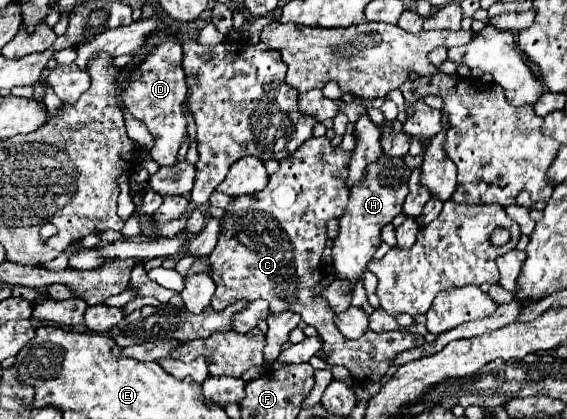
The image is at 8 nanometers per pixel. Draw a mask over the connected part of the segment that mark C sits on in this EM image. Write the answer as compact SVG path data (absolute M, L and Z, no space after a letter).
M309 137L297 151L289 153L279 161L279 171L271 175L267 187L253 195L241 195L233 199L221 217L219 241L209 255L211 261L211 277L217 285L217 291L211 299L211 307L215 311L223 311L237 301L253 301L265 299L269 301L269 311L293 311L303 317L307 325L313 325L319 337L327 345L335 345L343 341L343 335L337 331L333 323L333 311L323 295L315 295L315 287L325 279L321 271L321 255L327 241L327 221L333 217L341 217L347 201L347 165L351 159L351 151L343 151L341 147L331 145L327 137Z

